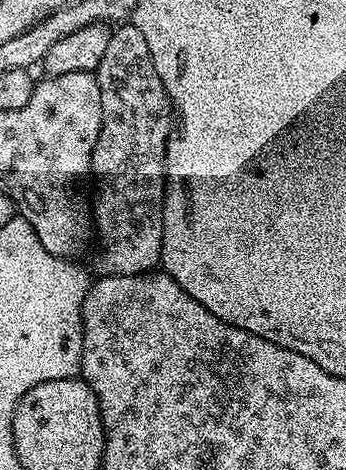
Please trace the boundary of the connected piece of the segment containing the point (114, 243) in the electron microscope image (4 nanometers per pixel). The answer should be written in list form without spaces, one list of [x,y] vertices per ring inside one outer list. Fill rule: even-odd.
[[[118,25],[111,30],[108,49],[104,52],[104,58],[100,60],[96,74],[100,85],[102,128],[90,158],[90,169],[93,178],[98,178],[98,200],[94,203],[94,227],[98,230],[98,239],[102,242],[102,248],[99,249],[98,256],[94,259],[94,267],[98,270],[99,276],[144,275],[147,271],[155,270],[162,258],[162,203],[166,200],[166,143],[172,138],[172,104],[164,89],[164,81],[160,81],[152,65],[152,53],[148,53],[144,33],[140,33],[140,29],[136,29],[133,25]]]

